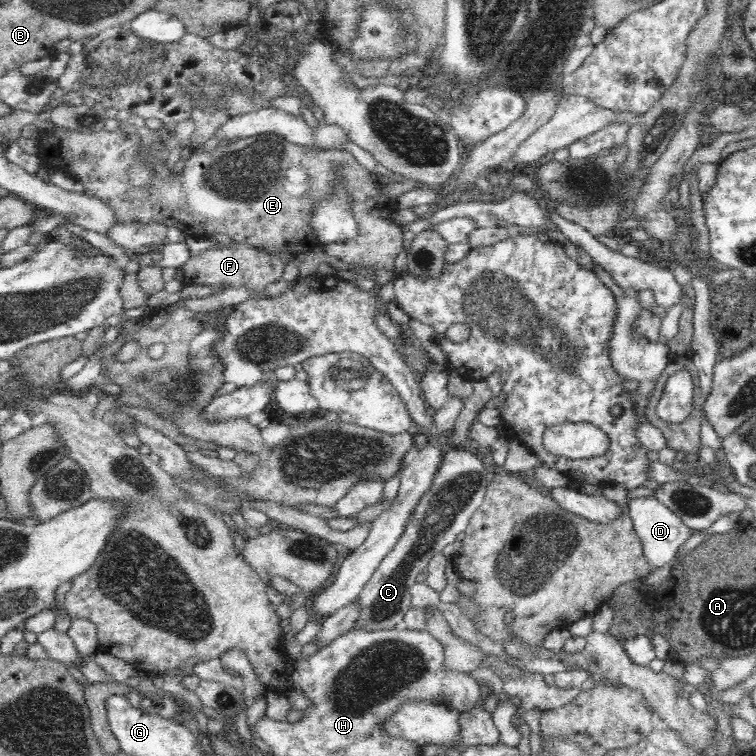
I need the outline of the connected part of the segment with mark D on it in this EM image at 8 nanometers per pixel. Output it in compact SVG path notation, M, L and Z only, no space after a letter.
M654 495L630 498L629 509L628 516L633 520L633 527L642 543L642 553L650 572L670 564L678 552L678 546L682 546L692 536L692 529L681 521L682 515L664 506Z

